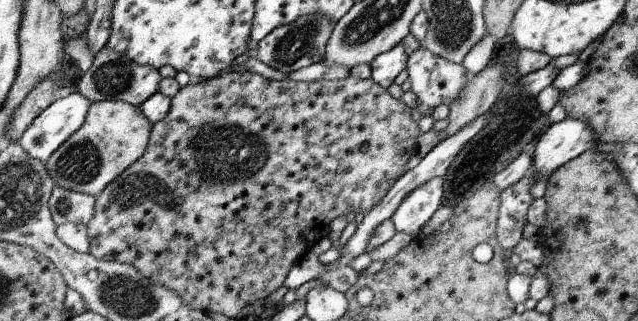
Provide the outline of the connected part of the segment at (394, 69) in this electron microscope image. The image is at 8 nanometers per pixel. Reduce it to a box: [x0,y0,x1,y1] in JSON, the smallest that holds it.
[370,41,407,87]

